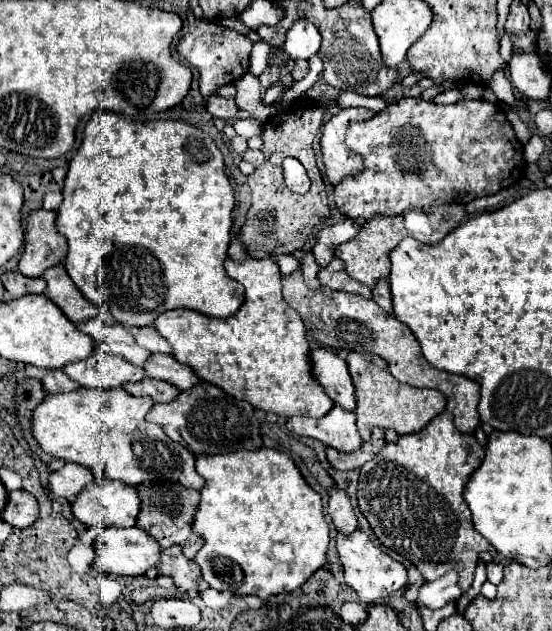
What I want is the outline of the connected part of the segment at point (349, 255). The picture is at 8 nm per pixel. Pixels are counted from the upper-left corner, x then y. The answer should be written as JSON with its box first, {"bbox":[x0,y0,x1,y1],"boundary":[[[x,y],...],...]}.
{"bbox":[336,217,408,289],"boundary":[[[372,217],[370,221],[364,223],[364,227],[360,229],[360,233],[344,243],[336,247],[336,255],[346,263],[346,271],[352,279],[368,285],[370,289],[376,285],[378,279],[388,277],[388,267],[390,267],[390,257],[388,253],[408,235],[406,227],[404,227],[404,217]]]}

